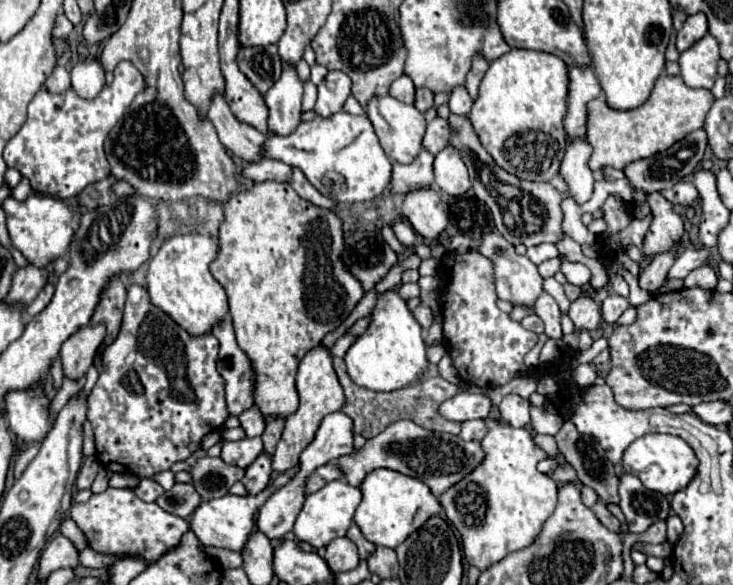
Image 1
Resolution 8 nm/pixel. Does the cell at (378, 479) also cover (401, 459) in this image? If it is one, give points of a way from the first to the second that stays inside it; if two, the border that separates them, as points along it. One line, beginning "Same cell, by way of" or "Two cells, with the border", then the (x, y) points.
Two cells, with the border (360, 487), (367, 474), (377, 470), (377, 468), (390, 468), (420, 480)

